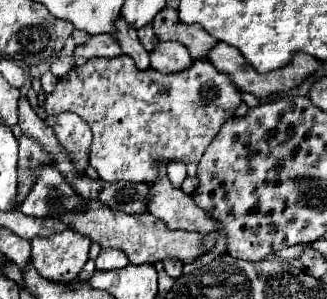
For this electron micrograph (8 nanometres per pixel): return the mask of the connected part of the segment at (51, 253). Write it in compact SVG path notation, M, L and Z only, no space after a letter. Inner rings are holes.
M64 230L32 240L32 264L40 276L52 282L72 282L88 262L90 238Z

